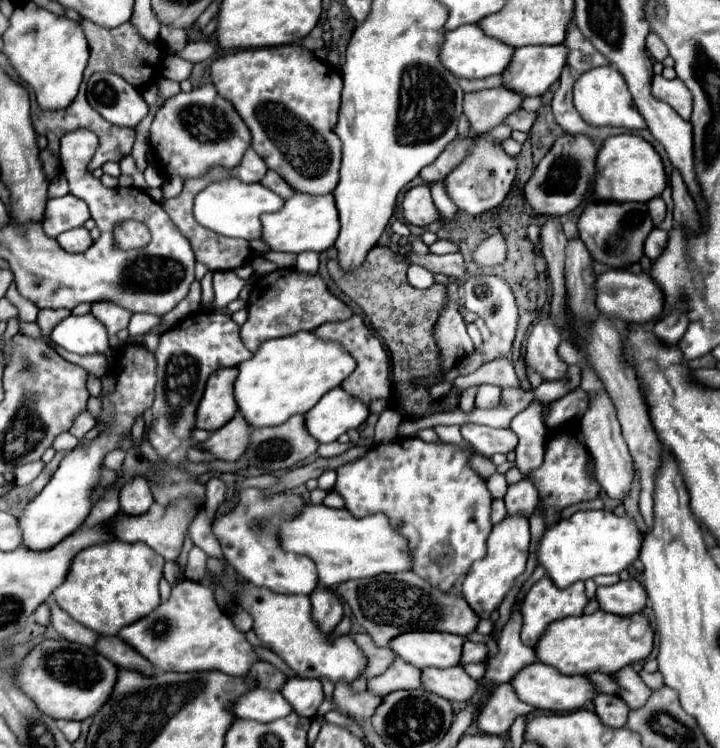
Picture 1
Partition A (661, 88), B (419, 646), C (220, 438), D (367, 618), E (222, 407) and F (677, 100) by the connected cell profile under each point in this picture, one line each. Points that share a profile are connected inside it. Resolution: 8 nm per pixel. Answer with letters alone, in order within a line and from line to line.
A F
B
C
D
E

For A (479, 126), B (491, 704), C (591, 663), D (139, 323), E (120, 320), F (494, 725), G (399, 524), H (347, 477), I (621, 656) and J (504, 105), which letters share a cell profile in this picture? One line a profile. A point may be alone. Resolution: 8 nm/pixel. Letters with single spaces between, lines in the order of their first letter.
A J
B F
C I
D
E
G H

